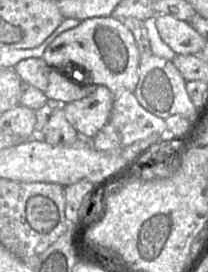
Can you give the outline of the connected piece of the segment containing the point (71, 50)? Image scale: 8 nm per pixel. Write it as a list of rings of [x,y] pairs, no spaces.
[[[92,17],[60,34],[44,51],[46,63],[71,74],[87,77],[86,84],[104,85],[115,97],[123,91],[133,92],[139,80],[140,52],[132,32],[117,18]]]

